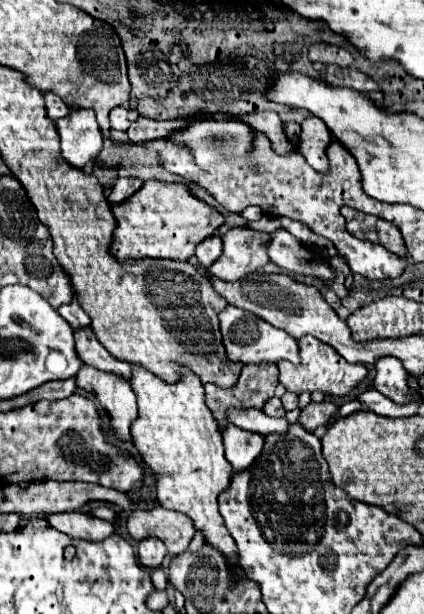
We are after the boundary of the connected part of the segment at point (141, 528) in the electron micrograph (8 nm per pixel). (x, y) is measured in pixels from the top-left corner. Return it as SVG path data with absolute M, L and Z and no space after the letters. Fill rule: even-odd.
M156 505L150 511L142 509L130 511L128 531L136 541L154 535L166 543L168 555L178 555L188 549L196 533L196 527L194 523L190 523L188 515Z

